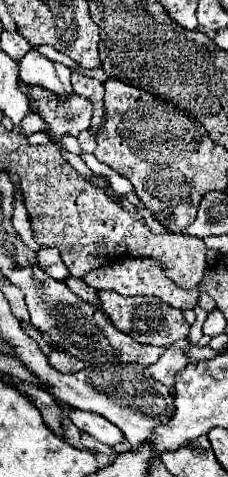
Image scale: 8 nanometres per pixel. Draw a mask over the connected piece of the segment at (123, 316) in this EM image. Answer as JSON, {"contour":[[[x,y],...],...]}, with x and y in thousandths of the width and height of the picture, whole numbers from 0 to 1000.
{"contour":[[[439,610],[430,627],[447,639],[447,652],[474,660],[491,681],[518,694],[570,702],[596,719],[746,727],[763,715],[816,711],[833,698],[833,681],[816,677],[798,652],[728,639],[693,623],[544,623],[500,610]]]}

